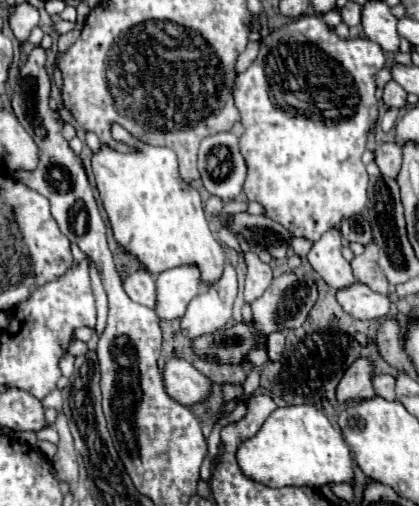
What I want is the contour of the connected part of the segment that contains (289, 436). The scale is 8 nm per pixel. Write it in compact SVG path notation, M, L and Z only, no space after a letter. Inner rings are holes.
M302 404L302 406L286 406L286 408L276 408L270 414L270 420L266 420L256 432L254 438L248 438L240 444L236 450L236 460L240 464L240 470L244 476L248 476L254 482L266 484L270 488L282 488L282 486L310 486L310 488L320 488L328 482L350 482L354 472L352 472L352 452L350 446L344 442L342 432L336 430L328 418L312 404Z

